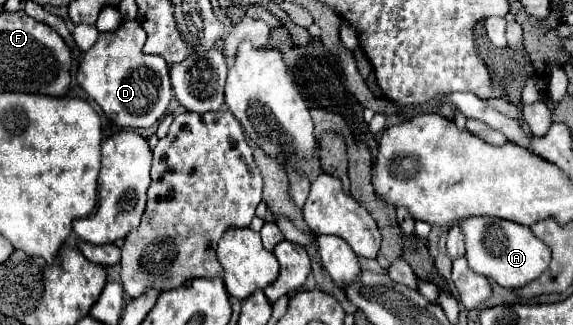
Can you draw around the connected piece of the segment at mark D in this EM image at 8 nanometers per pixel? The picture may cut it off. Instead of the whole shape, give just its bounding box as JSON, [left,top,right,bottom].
[76,21,172,129]

